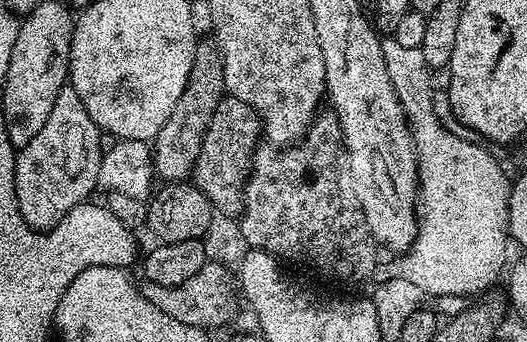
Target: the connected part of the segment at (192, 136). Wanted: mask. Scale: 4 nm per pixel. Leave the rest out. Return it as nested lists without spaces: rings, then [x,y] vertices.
[[[201,38],[194,49],[194,65],[190,65],[186,89],[182,89],[182,97],[178,97],[174,113],[166,117],[166,125],[162,125],[154,140],[154,171],[159,178],[161,175],[161,180],[184,181],[191,176],[202,149],[202,137],[210,125],[210,117],[225,94],[220,46],[211,38]]]

